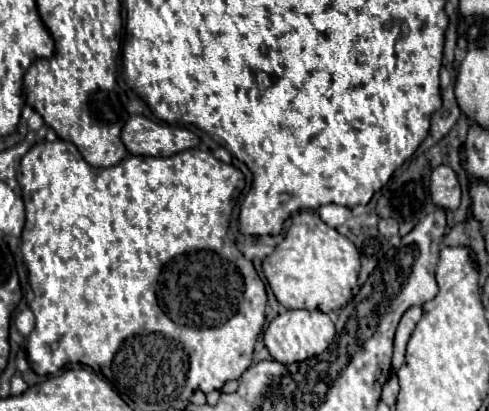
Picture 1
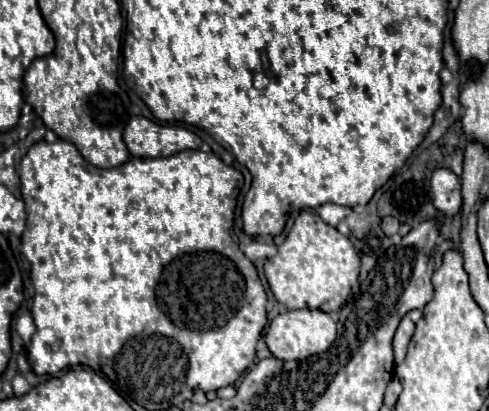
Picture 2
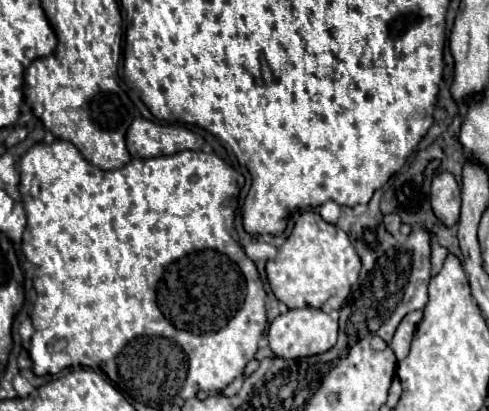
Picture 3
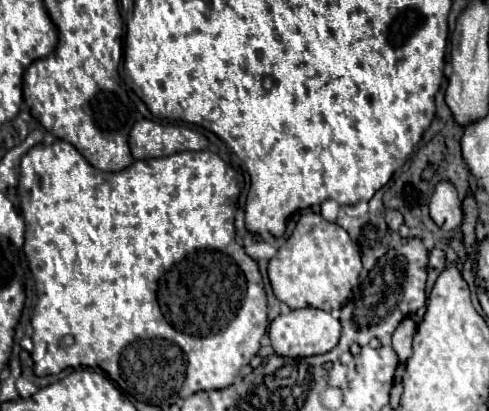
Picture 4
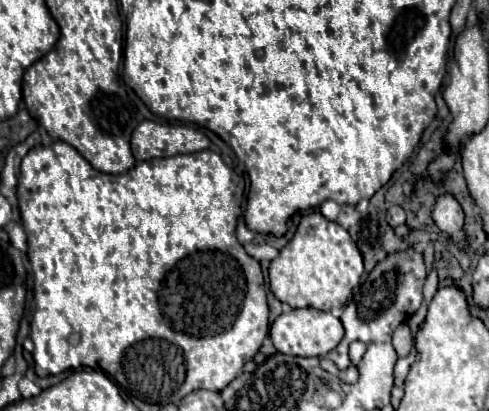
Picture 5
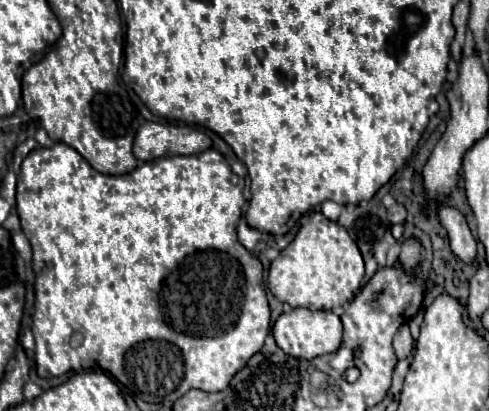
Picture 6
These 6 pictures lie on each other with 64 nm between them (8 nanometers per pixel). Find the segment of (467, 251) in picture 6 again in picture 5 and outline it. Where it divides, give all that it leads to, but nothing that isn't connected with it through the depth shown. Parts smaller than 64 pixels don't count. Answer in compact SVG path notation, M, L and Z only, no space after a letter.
M444 194L444 196L438 196L438 198L436 198L434 210L432 210L432 218L434 218L436 226L438 226L442 232L448 232L448 236L450 236L460 248L466 246L464 232L462 232L464 212L462 212L458 200L456 200L452 194Z

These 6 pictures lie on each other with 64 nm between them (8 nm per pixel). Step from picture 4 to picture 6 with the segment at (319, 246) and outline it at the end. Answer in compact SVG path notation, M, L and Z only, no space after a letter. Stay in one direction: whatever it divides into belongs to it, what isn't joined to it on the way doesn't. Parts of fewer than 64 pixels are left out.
M310 212L296 238L278 254L276 260L272 260L268 288L280 302L290 304L292 308L334 310L354 298L362 276L364 260L346 228L328 220L322 212Z

